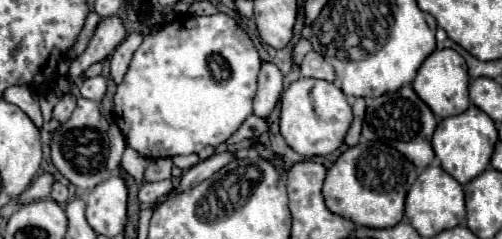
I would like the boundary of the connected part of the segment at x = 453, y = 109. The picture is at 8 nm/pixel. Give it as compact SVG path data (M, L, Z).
M449 48L435 50L423 62L423 66L419 68L417 78L413 80L413 90L419 94L419 98L423 98L423 102L427 102L427 106L439 118L449 118L449 116L461 114L463 110L469 108L467 86L469 86L467 64L465 64L465 60L463 60L461 54L457 54L455 50L449 50Z

